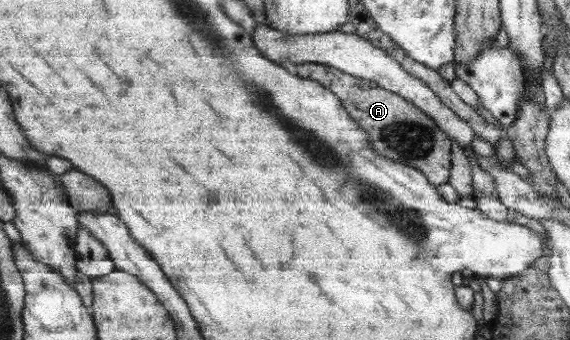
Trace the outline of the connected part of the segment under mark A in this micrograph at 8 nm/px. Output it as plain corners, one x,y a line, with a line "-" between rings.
304,63
293,68
296,74
302,78
315,79
316,82
323,84
330,91
334,91
338,98
343,102
351,117
367,131
371,137
371,147
386,158
391,158
396,162
402,162
406,166
416,167
418,170
427,174
428,180
434,186
446,184
450,178
452,168
452,147
453,140
436,124
436,121
431,118
431,115
426,114
420,107
413,102
408,102
408,99
402,95
392,93
380,86
372,86
372,82
362,78
356,78
351,74
346,74
344,71
338,70
336,67
326,66
316,63

